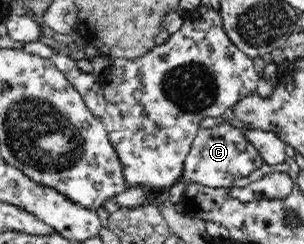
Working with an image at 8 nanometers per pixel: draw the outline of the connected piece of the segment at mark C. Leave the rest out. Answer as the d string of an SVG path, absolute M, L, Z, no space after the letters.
M218 124L212 128L199 128L192 147L186 156L183 176L170 187L169 200L175 204L183 199L186 183L200 183L206 187L231 187L237 179L256 171L264 163L261 152L245 138L243 129Z

